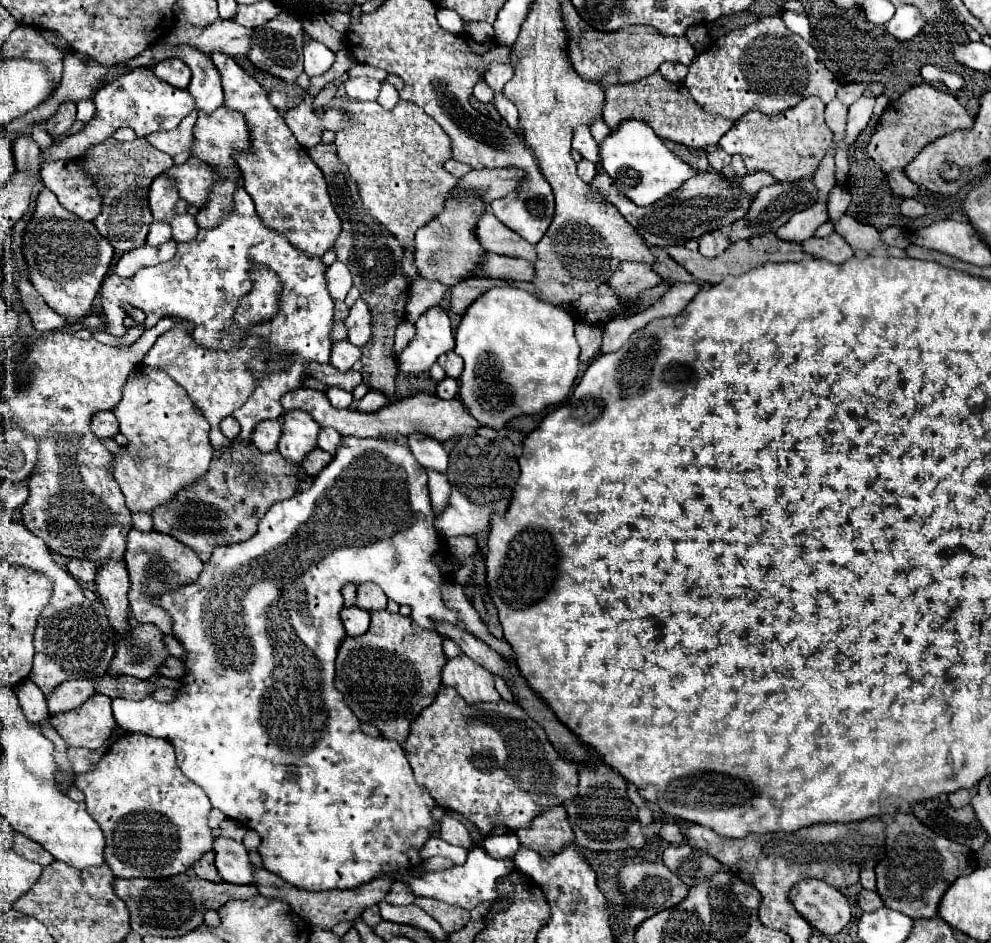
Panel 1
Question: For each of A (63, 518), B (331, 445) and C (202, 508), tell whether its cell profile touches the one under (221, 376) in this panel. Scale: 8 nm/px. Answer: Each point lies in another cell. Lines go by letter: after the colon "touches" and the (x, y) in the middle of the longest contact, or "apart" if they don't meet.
A: touches (156, 340)
B: apart
C: touches (224, 450)

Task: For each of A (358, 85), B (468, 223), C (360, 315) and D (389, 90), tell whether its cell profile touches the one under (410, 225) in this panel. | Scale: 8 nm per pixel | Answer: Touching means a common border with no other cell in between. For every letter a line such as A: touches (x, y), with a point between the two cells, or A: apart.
A: touches (357, 99)
B: touches (430, 221)
C: apart
D: touches (384, 107)

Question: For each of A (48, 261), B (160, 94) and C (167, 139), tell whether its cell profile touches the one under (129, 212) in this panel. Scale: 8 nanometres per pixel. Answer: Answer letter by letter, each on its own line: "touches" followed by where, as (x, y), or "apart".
A: touches (102, 235)
B: touches (90, 146)
C: touches (160, 150)

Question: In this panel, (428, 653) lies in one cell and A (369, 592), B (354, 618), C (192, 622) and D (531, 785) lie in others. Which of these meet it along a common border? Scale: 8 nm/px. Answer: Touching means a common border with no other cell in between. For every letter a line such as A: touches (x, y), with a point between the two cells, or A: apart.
A: touches (377, 610)
B: touches (365, 631)
C: touches (338, 690)
D: touches (420, 712)

